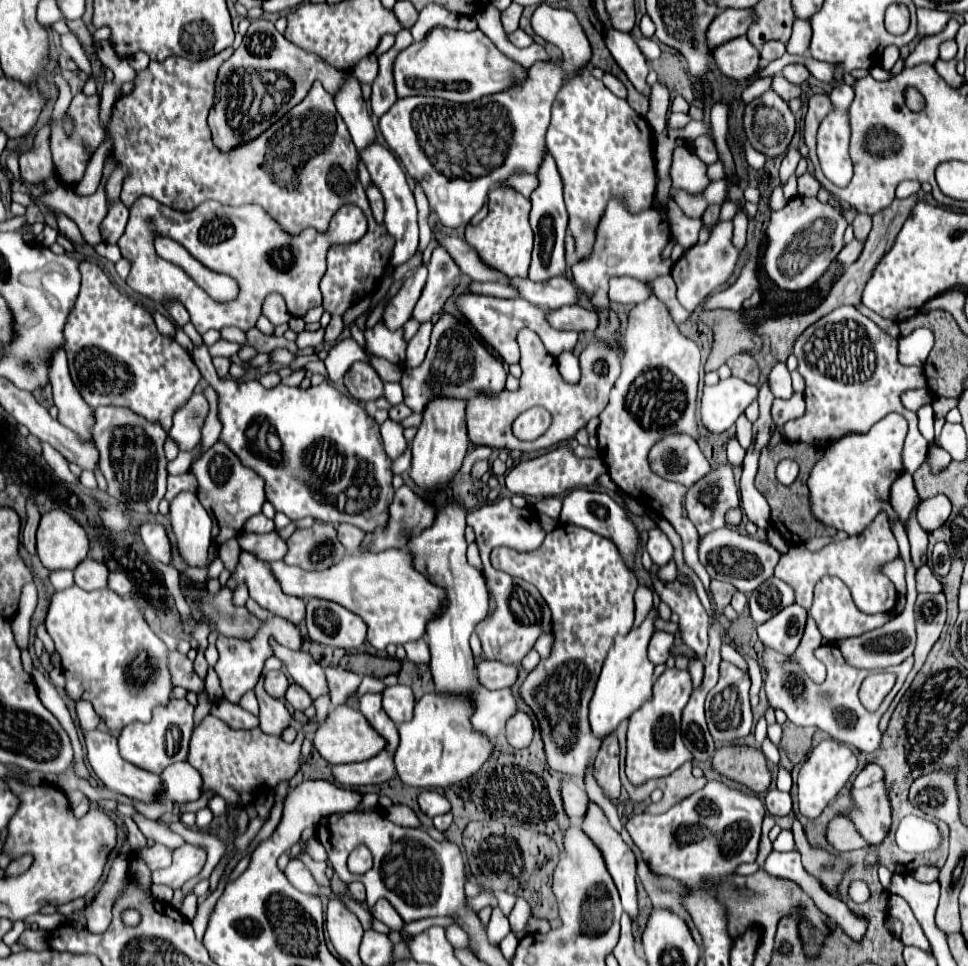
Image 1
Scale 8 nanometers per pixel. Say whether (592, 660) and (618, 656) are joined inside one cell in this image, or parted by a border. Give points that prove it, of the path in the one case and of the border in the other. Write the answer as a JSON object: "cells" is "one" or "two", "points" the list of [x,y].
{"cells":"two","points":[[600,740],[592,732],[589,723],[589,705],[610,648],[619,637],[628,634],[633,628]]}

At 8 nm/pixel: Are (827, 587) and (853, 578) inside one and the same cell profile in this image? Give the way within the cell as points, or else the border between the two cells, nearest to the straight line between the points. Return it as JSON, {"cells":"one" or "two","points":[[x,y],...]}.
{"cells":"two","points":[[810,609],[813,604],[815,587],[827,575],[838,577],[846,584],[857,606]]}

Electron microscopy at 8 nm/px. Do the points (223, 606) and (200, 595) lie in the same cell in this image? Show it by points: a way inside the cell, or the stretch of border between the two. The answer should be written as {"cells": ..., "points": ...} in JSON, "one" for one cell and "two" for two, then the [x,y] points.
{"cells":"one","points":[[212,603]]}

